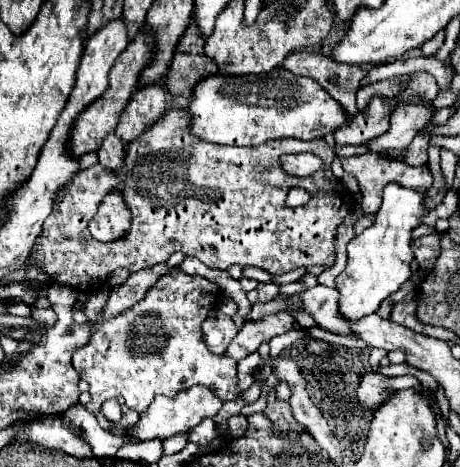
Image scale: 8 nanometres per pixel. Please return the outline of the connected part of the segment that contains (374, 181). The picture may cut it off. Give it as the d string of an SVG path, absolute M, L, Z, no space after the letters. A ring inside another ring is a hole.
M365 152L361 156L351 156L351 158L339 158L343 170L351 176L357 178L359 182L359 188L361 188L361 194L363 194L363 200L361 200L361 208L365 214L375 214L377 208L381 206L381 192L383 192L383 186L389 184L389 182L399 182L401 186L407 186L407 188L417 188L419 192L425 192L431 188L433 184L433 176L429 172L429 168L425 166L419 166L419 168L413 168L413 166L407 166L395 158L389 158L389 156L381 156L381 154L373 154L373 152Z

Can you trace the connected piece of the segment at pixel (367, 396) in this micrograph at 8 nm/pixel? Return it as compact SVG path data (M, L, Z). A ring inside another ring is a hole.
M365 372L359 378L359 388L357 388L357 398L359 398L359 410L373 410L375 406L379 406L387 394L385 390L404 390L422 388L419 380L413 375L397 376L397 378L389 378L383 376L379 372Z

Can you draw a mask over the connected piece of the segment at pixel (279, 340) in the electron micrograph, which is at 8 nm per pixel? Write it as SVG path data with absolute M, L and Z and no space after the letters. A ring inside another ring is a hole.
M289 331L285 334L273 337L269 341L270 356L271 358L277 358L283 350L293 345L294 343L307 336L305 331Z

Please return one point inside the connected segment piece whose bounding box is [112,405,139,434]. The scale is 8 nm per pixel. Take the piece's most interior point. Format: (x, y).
(130, 416)

